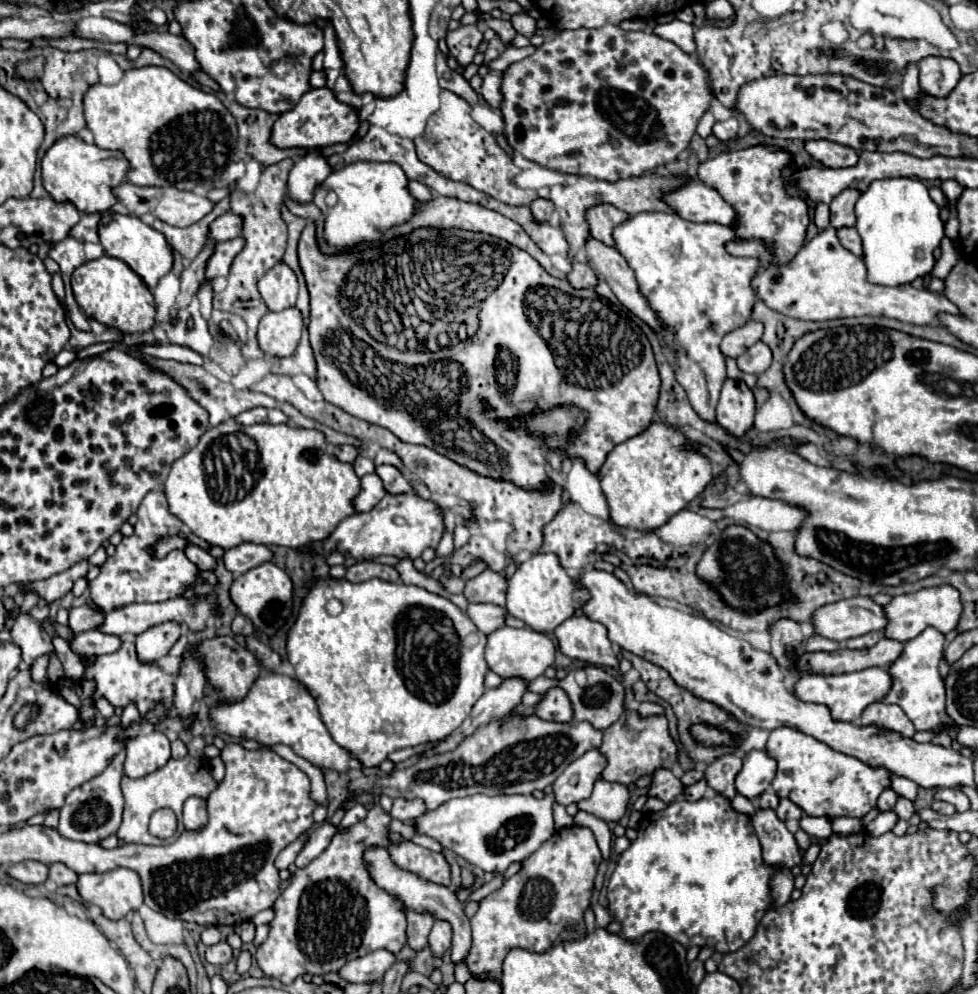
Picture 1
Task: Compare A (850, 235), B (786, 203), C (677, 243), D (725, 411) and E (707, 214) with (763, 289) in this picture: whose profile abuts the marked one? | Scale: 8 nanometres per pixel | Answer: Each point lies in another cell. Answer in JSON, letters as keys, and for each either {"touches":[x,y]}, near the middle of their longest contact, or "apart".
{"A":{"touches":[846,247]},"B":{"touches":[787,259]},"C":{"touches":[752,280]},"D":"apart","E":"apart"}

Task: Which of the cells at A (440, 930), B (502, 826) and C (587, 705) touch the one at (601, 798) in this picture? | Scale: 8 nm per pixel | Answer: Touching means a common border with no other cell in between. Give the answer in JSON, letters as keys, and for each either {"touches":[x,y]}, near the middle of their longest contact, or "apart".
{"A":"apart","B":"apart","C":"apart"}

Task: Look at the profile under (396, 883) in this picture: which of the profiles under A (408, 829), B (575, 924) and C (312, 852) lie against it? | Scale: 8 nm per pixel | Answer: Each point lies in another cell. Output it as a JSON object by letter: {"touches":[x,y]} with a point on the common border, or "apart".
{"A":"apart","B":{"touches":[471,939]},"C":"apart"}

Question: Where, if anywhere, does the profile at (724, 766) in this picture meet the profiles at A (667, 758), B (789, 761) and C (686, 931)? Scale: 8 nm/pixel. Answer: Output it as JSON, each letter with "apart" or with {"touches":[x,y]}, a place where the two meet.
{"A":"apart","B":"apart","C":{"touches":[722,795]}}

